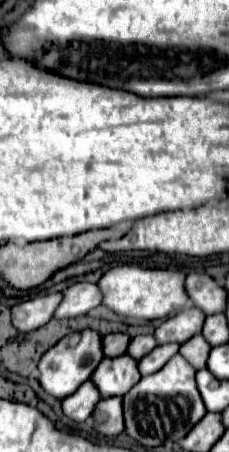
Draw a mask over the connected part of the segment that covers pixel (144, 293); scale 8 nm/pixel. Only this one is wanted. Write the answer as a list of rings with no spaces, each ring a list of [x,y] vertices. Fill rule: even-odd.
[[[117,265],[109,269],[99,279],[99,291],[101,291],[101,305],[111,309],[117,315],[135,317],[143,321],[155,321],[165,319],[179,307],[189,305],[189,297],[183,291],[185,275],[179,271],[167,271],[167,269],[143,269],[137,265]]]

